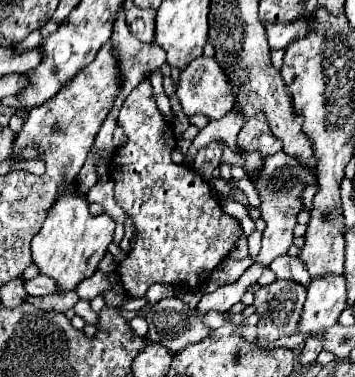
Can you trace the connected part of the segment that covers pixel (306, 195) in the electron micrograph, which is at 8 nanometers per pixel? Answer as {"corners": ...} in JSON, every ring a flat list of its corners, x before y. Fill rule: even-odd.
{"corners":[[312,182,312,184,306,184,306,188,304,188,304,192,302,192,302,210,304,212,312,212,312,200,314,200,314,196,316,196,316,192,318,192,318,182]]}

